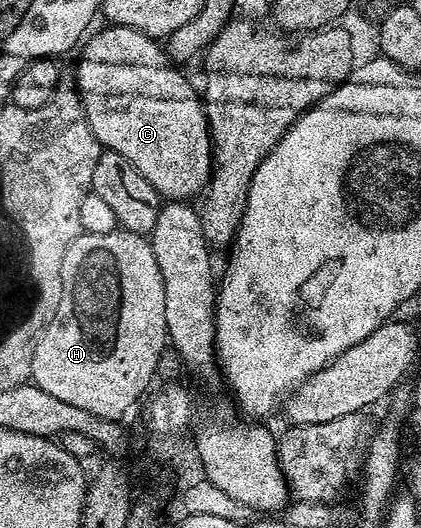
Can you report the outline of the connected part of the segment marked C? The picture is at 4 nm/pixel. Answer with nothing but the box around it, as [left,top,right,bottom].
[75,26,211,202]

